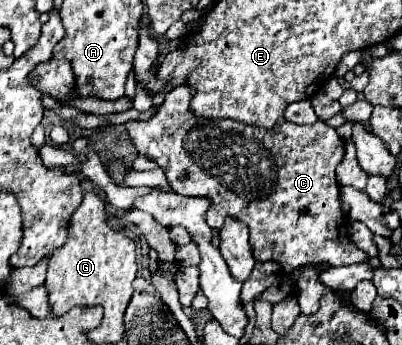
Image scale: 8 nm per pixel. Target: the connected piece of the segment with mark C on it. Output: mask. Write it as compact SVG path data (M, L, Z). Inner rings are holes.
M179 85L167 93L163 107L149 121L127 121L123 127L129 135L129 141L135 145L141 157L153 159L167 175L167 181L173 191L181 195L205 195L211 199L211 209L207 211L207 225L215 231L221 231L227 217L237 219L239 223L249 227L249 245L253 249L253 257L257 261L277 261L285 273L291 273L297 267L305 267L299 277L312 285L312 290L297 291L297 299L301 305L301 313L311 315L319 309L319 297L323 293L333 291L325 287L318 276L323 271L314 268L316 264L353 265L361 263L367 255L357 249L347 235L345 213L339 205L339 185L335 181L335 167L343 159L343 139L337 135L333 127L325 121L317 121L315 125L295 125L285 119L277 121L277 139L275 131L243 125L239 121L223 119L209 121L197 119L189 111L189 101L193 91L187 85Z

